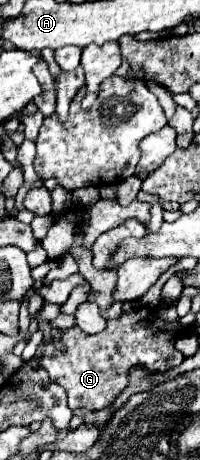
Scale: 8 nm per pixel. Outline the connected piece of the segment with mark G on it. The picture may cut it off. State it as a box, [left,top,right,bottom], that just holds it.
[40,307,184,411]

